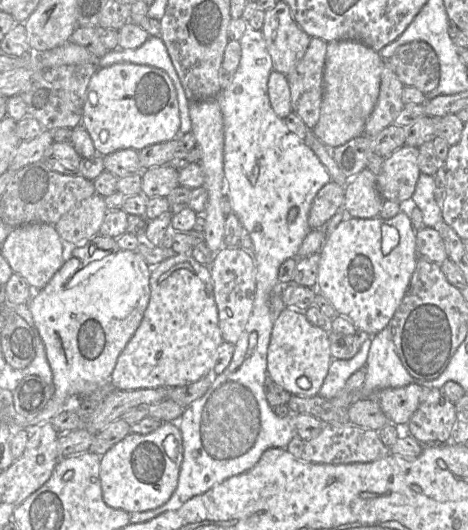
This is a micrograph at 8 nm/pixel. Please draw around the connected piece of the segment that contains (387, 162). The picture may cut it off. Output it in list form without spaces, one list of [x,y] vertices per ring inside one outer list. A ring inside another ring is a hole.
[[[404,145],[385,158],[376,175],[377,188],[385,201],[401,203],[412,197],[421,174],[418,156],[419,147]]]

